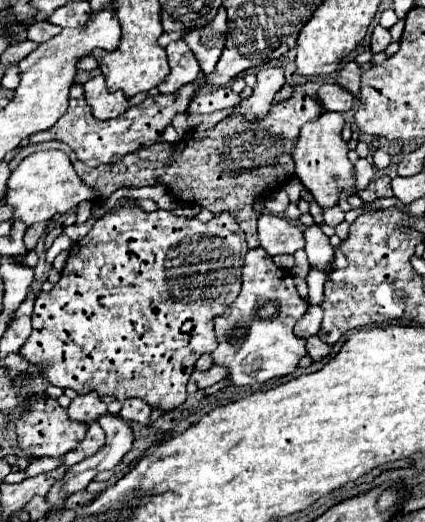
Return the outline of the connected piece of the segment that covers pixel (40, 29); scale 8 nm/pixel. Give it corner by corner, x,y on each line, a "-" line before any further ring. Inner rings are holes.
43,20
43,22
35,22
35,24
31,24
31,26
27,28
27,38
29,38
31,42
41,44
41,42
51,40
51,38
53,38
55,34
59,34
59,32
61,32
59,26

